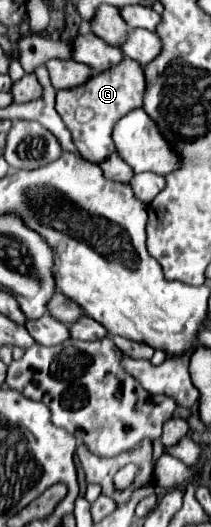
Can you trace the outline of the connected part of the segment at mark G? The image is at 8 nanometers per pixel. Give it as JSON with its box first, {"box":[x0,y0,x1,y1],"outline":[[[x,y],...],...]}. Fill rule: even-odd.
{"box":[56,58,144,164],"outline":[[[122,58],[122,64],[116,64],[114,68],[108,68],[106,72],[94,74],[86,84],[78,88],[58,90],[56,92],[56,110],[60,118],[64,120],[66,128],[72,132],[72,142],[78,148],[80,156],[92,164],[104,162],[114,152],[114,142],[110,138],[112,126],[130,110],[142,106],[142,94],[144,94],[144,74],[142,66],[132,58]],[[88,108],[94,112],[92,120],[82,124],[76,120],[76,110]]]}

